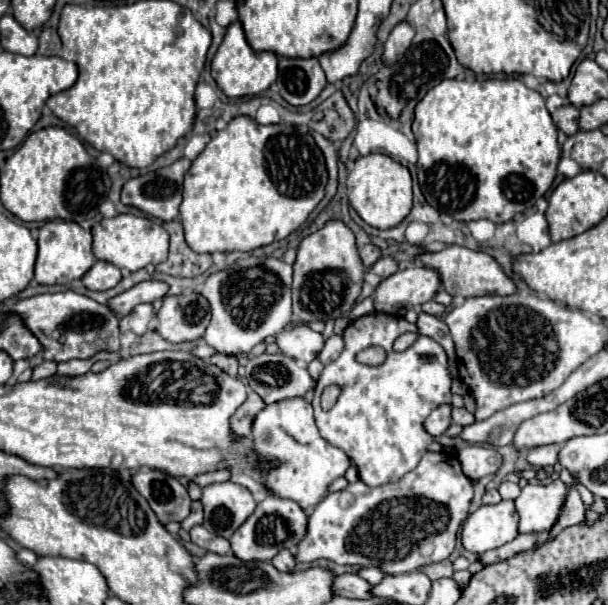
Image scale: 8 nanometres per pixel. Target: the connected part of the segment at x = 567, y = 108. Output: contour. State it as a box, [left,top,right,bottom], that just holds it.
[552,105,578,135]

